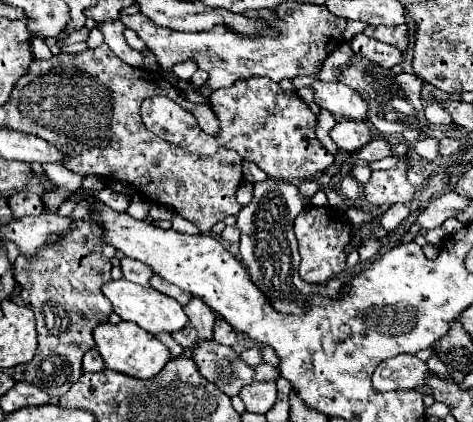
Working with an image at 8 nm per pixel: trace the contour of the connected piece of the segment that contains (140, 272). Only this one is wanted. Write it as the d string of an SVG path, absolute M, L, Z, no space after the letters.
M124 257L120 261L120 267L124 271L124 277L128 277L130 281L140 283L140 285L150 285L150 279L152 279L154 271L146 263L136 261L136 259L130 259L130 257Z

